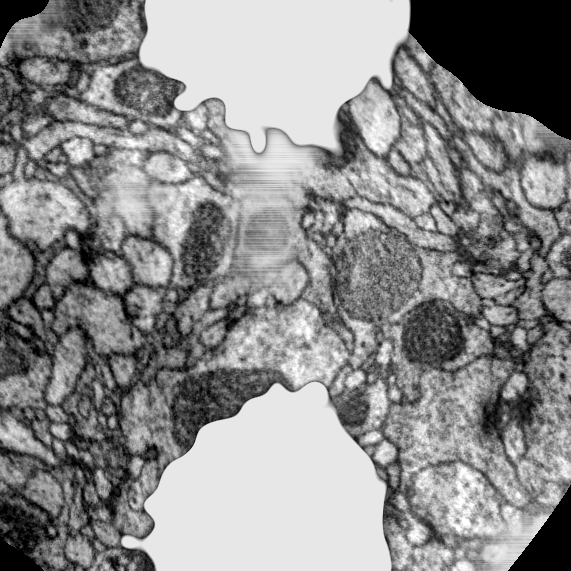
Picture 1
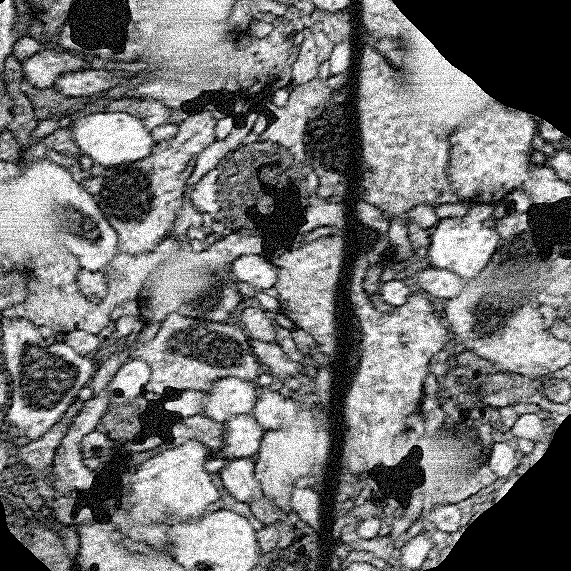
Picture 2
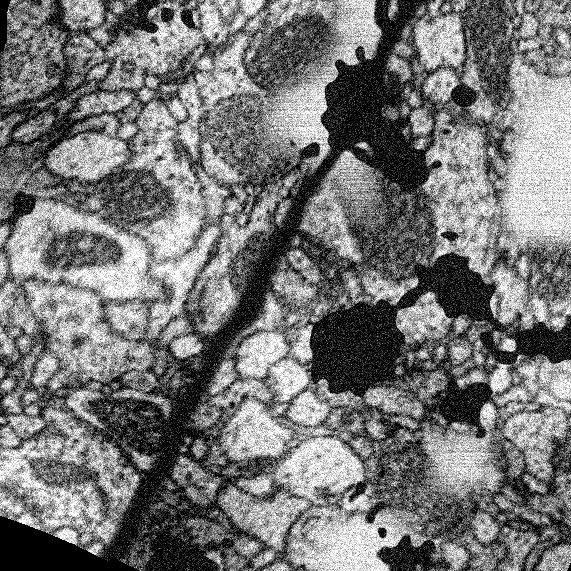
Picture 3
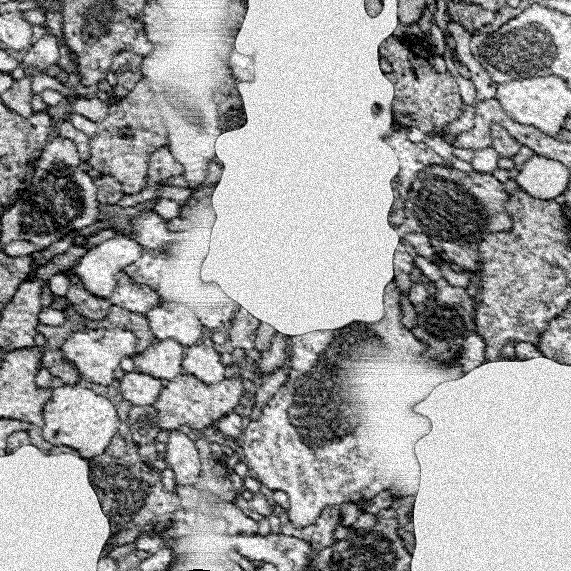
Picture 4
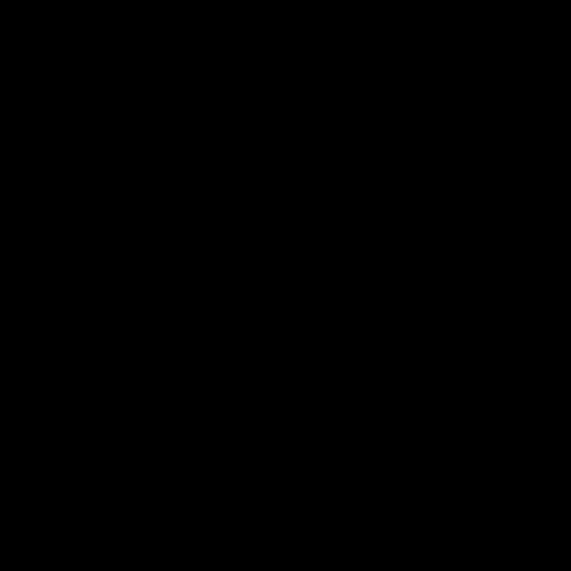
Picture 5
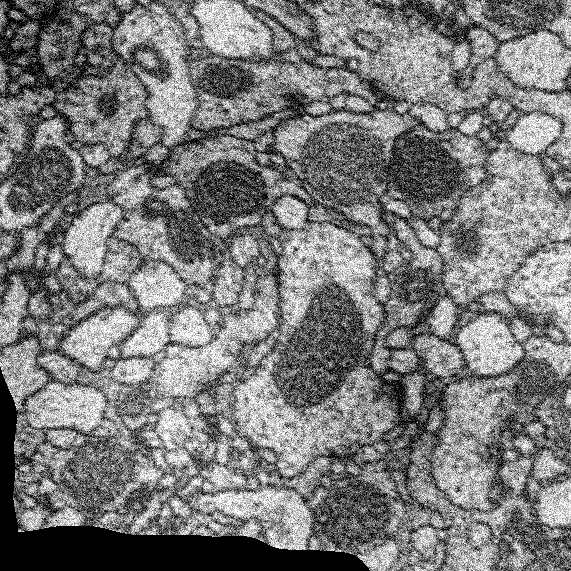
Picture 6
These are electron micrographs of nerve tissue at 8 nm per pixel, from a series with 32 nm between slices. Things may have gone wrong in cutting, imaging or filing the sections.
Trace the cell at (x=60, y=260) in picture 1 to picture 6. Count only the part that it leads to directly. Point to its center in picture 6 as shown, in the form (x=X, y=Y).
(x=129, y=373)

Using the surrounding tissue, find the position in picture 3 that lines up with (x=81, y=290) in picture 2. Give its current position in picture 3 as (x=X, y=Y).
(x=112, y=330)

